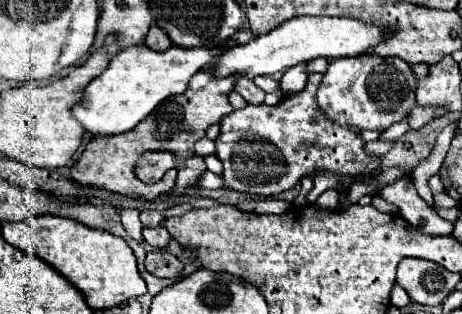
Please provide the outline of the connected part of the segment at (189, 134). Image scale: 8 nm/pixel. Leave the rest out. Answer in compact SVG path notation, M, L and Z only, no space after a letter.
M204 67L202 71L198 71L192 77L186 93L168 97L164 107L158 107L154 113L150 113L150 117L146 117L146 121L142 121L142 125L138 125L138 129L132 129L130 133L120 133L114 137L94 135L92 141L86 145L78 163L70 169L72 179L76 183L80 183L82 187L98 187L98 189L106 189L110 193L130 195L130 197L138 197L138 199L146 199L146 201L152 201L160 195L170 193L176 183L176 169L166 171L164 177L160 179L160 183L144 185L134 175L136 159L142 153L152 151L152 149L172 151L174 155L178 155L180 161L186 161L186 157L192 157L194 143L204 137L206 129L214 123L220 123L220 119L224 115L234 111L234 107L228 103L228 95L234 89L234 81L236 81L234 75L214 77L214 71L210 67Z

